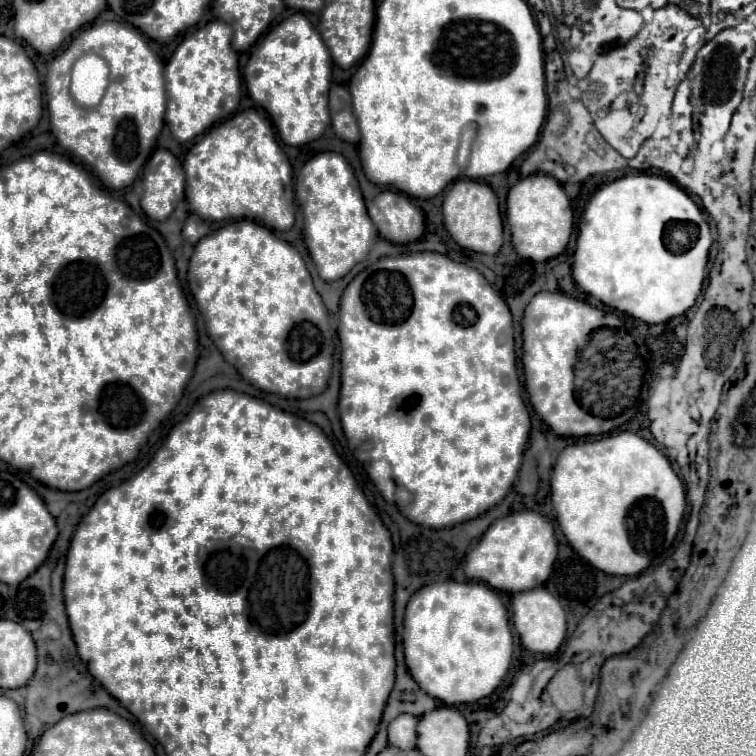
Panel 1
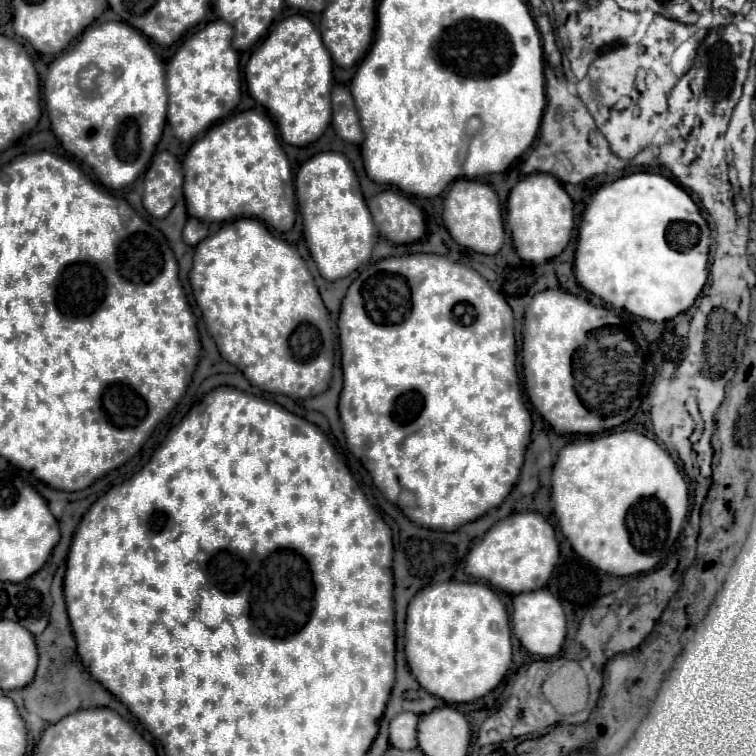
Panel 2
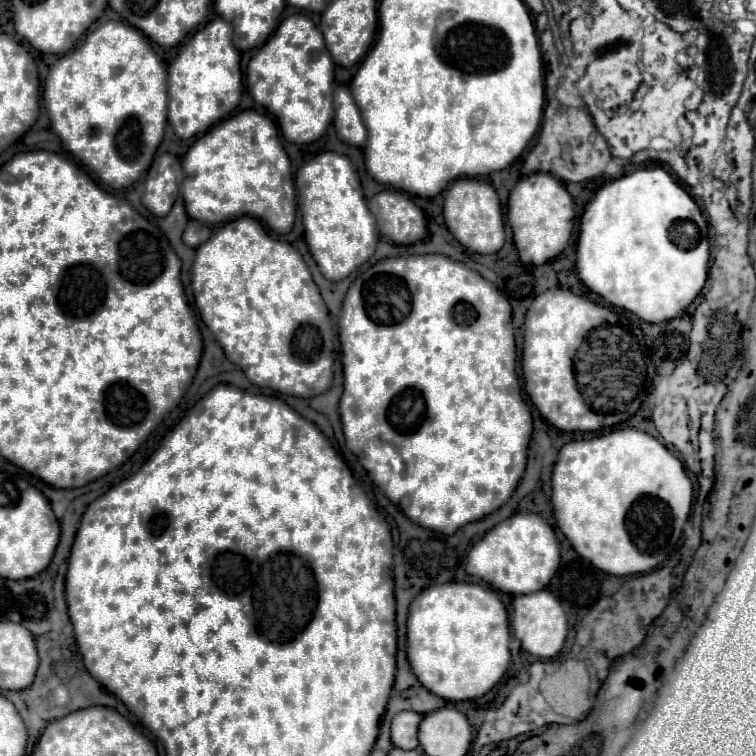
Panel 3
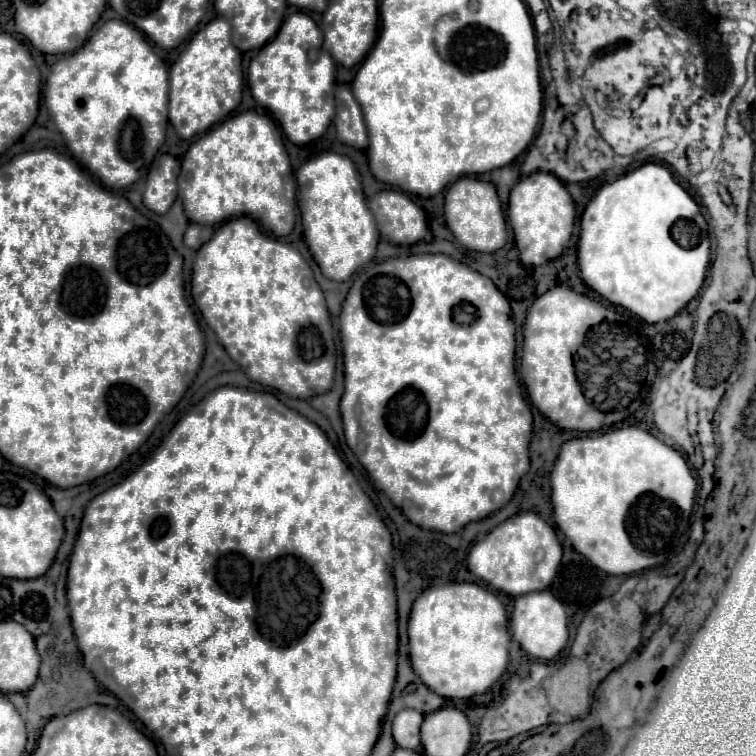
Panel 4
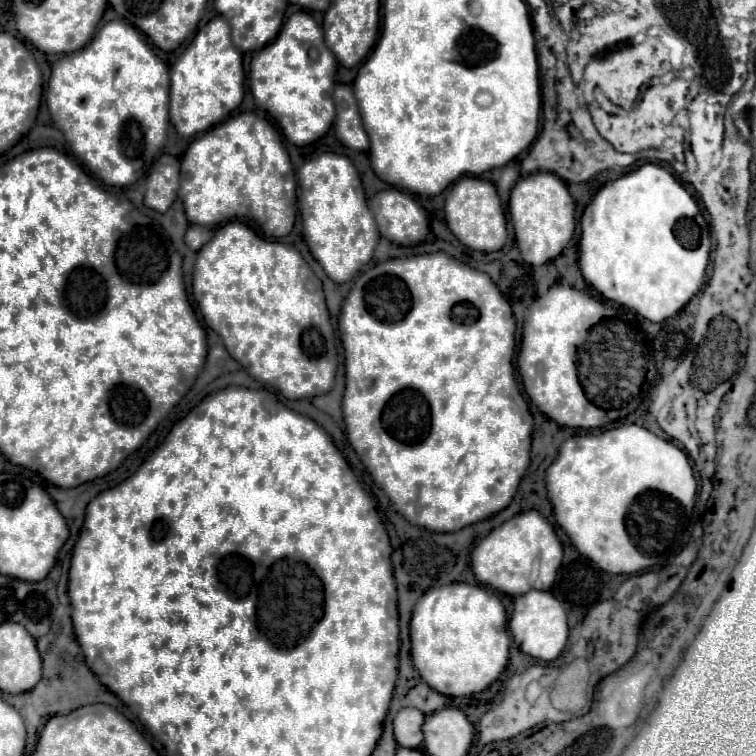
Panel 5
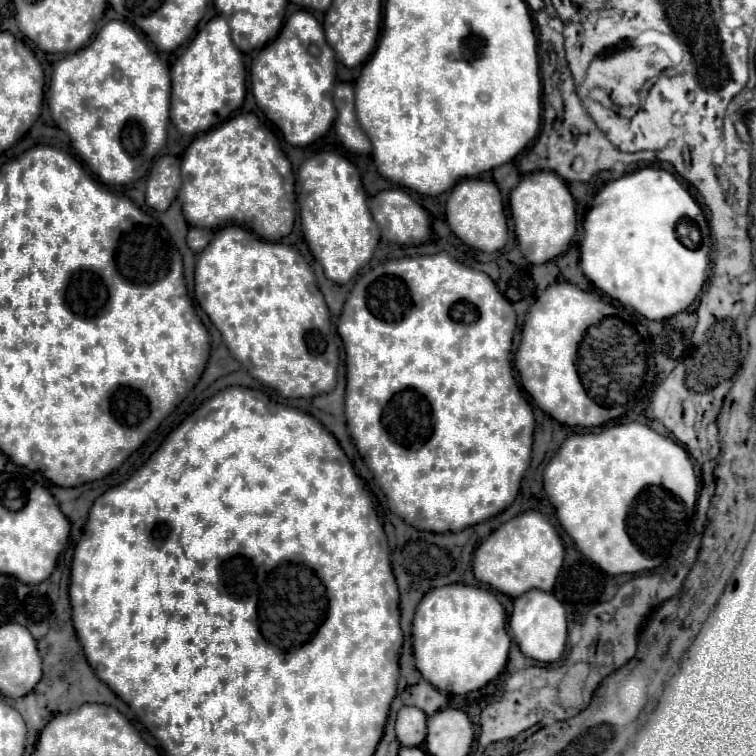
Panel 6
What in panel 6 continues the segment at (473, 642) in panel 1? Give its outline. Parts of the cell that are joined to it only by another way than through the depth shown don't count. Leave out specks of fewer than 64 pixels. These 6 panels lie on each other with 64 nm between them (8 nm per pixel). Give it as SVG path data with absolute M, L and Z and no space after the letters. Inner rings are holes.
M468 584L432 588L416 606L412 622L416 668L444 694L468 694L484 688L506 666L509 650L504 606L484 588Z

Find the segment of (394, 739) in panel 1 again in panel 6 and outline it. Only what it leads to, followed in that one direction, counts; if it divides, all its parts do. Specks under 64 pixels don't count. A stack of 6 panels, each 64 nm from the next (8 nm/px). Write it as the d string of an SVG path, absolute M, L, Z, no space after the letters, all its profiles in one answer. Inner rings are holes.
M404 706L396 716L396 736L402 746L420 746L426 738L426 714L420 708Z

